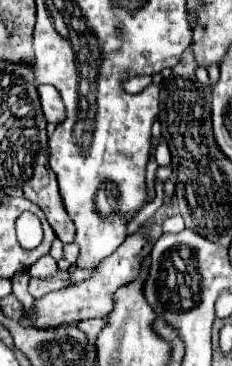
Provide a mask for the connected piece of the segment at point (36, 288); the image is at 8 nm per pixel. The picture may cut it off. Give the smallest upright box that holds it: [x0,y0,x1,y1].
[29,271,71,299]

